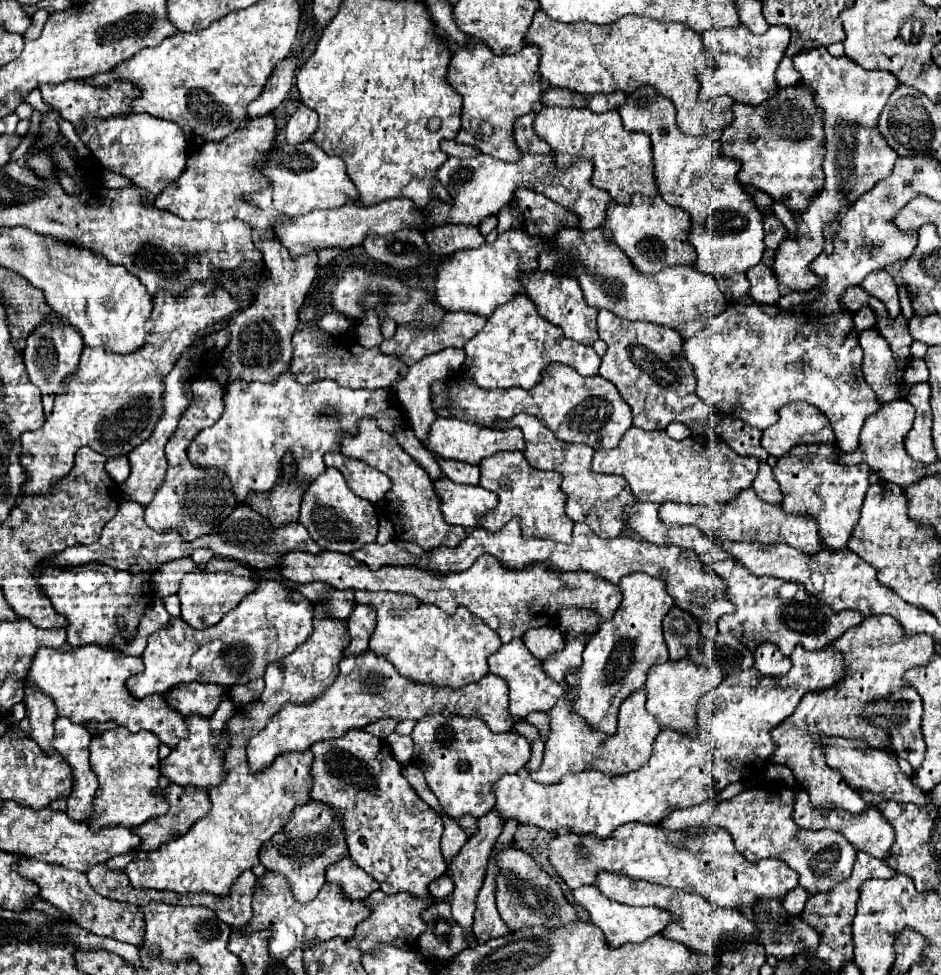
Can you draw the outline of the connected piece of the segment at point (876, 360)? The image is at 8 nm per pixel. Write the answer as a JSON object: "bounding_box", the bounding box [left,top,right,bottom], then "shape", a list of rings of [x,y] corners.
{"bounding_box":[860,329,904,403],"shape":[[[868,329],[860,333],[860,347],[864,351],[862,373],[872,391],[876,391],[878,401],[890,403],[892,399],[900,399],[900,377],[904,371],[892,359],[888,341],[876,329]]]}

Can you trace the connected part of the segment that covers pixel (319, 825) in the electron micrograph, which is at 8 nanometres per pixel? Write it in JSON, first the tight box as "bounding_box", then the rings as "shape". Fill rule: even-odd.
{"bounding_box":[260,801,348,903],"shape":[[[312,801],[304,807],[296,807],[284,831],[276,833],[260,849],[260,861],[268,871],[282,873],[292,885],[294,897],[300,903],[312,901],[320,887],[326,883],[326,869],[348,855],[348,843],[340,817],[320,801]]]}

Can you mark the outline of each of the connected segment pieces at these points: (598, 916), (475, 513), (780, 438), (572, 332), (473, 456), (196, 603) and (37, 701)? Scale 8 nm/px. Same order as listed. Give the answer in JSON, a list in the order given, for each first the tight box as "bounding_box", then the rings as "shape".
[{"bounding_box":[574,885,676,947],"shape":[[[586,885],[586,887],[576,889],[574,891],[574,899],[576,899],[578,905],[582,905],[590,913],[592,923],[602,929],[602,933],[604,933],[604,937],[606,937],[610,947],[620,947],[620,945],[626,945],[626,943],[642,943],[650,935],[658,935],[660,931],[664,931],[676,919],[666,909],[658,909],[658,907],[630,907],[630,905],[622,905],[618,901],[606,899],[600,891],[596,891],[594,885]]]},{"bounding_box":[434,477,496,527],"shape":[[[448,477],[434,481],[434,491],[440,495],[440,509],[450,525],[476,527],[478,517],[496,505],[496,495],[478,485],[458,485]]]},{"bounding_box":[762,403,836,457],"shape":[[[788,403],[778,411],[778,415],[778,423],[768,427],[762,435],[762,447],[768,455],[782,457],[800,443],[836,443],[832,425],[810,403]]]},{"bounding_box":[520,271,598,345],"shape":[[[534,271],[528,275],[520,275],[520,281],[526,289],[526,295],[534,301],[538,313],[544,319],[562,327],[562,331],[568,339],[574,339],[574,341],[584,343],[584,345],[594,345],[594,341],[598,339],[598,329],[596,329],[598,309],[586,305],[584,295],[580,291],[580,285],[576,283],[576,279],[556,277],[554,273],[544,273],[544,271]]]},{"bounding_box":[426,417,524,465],"shape":[[[438,417],[432,423],[432,431],[428,435],[428,443],[426,443],[428,451],[434,451],[436,455],[444,457],[444,459],[456,459],[456,461],[464,461],[470,465],[478,465],[484,457],[490,457],[494,453],[500,451],[524,451],[524,437],[522,431],[518,427],[512,429],[486,429],[480,425],[470,425],[466,421],[460,419],[442,419]]]},{"bounding_box":[178,573,258,629],"shape":[[[186,573],[178,591],[182,603],[182,619],[194,629],[206,629],[216,625],[228,611],[238,607],[238,603],[256,591],[258,581],[252,577],[236,577],[232,573]]]},{"bounding_box":[12,687,56,753],"shape":[[[26,687],[24,705],[26,705],[24,721],[13,723],[12,726],[20,727],[22,731],[26,731],[44,751],[56,753],[50,745],[52,735],[54,735],[56,707],[48,699],[48,695],[40,693],[38,689],[32,689],[32,687]]]}]

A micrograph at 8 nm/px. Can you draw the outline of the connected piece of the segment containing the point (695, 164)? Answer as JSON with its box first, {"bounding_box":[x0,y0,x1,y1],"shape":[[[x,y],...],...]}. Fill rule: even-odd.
{"bounding_box":[618,87,764,301],"shape":[[[642,87],[628,95],[618,113],[628,131],[644,131],[650,135],[654,175],[662,199],[690,213],[690,243],[698,255],[696,269],[712,275],[728,301],[738,301],[750,287],[746,271],[758,265],[764,255],[764,221],[760,219],[754,197],[746,195],[740,183],[736,183],[740,163],[722,155],[720,141],[684,135],[676,125],[676,109],[672,101],[658,95],[654,87]]]}

